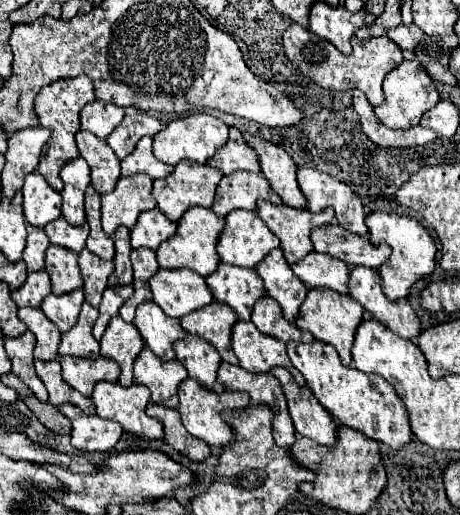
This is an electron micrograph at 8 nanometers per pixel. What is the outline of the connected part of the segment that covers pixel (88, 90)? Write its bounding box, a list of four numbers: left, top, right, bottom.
[35,76,95,190]

